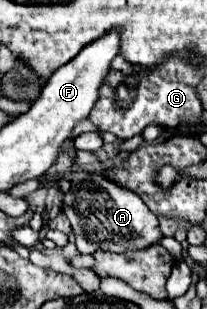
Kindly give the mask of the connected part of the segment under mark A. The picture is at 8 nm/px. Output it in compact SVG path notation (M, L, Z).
M73 173L69 177L71 191L63 199L65 215L71 223L75 245L79 253L93 255L97 251L125 253L135 249L147 249L161 243L163 233L159 229L159 219L151 213L143 199L133 191L115 185L99 173Z

